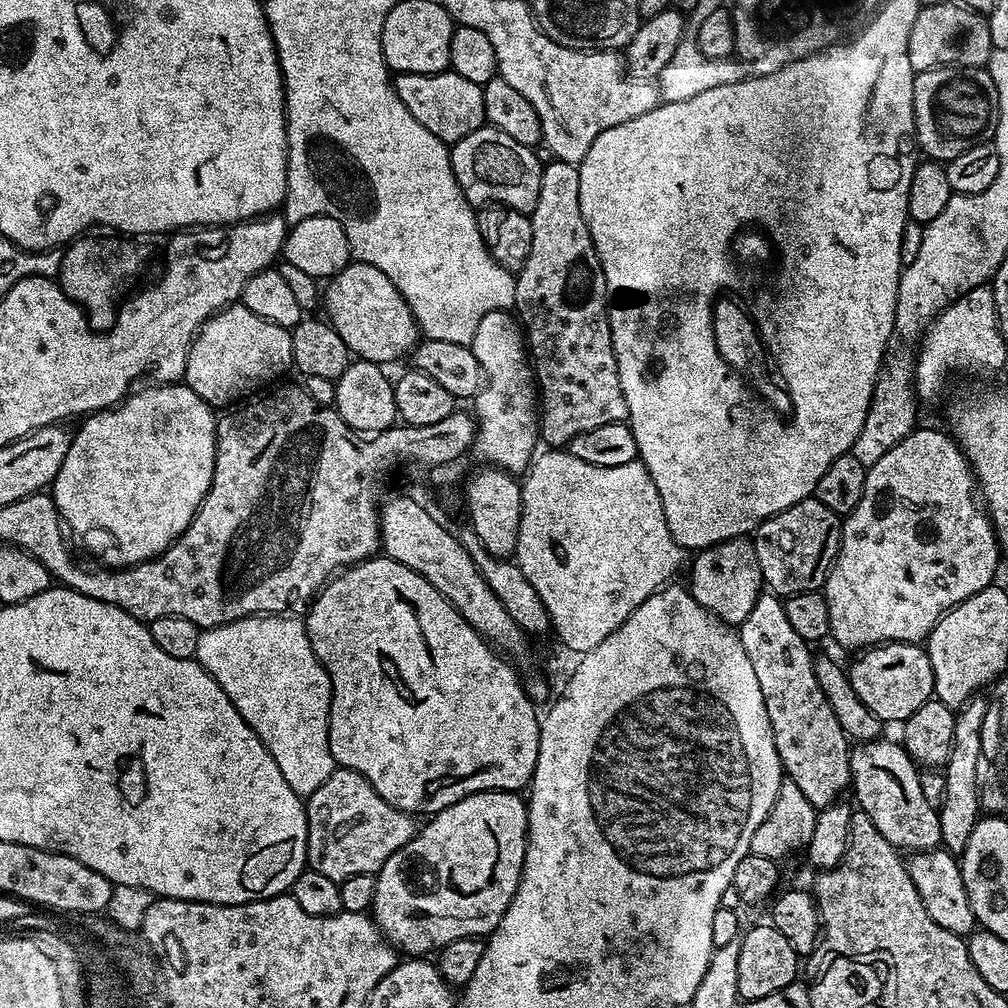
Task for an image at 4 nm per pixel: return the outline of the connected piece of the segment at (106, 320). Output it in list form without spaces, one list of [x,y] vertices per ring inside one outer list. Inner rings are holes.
[[[120,236],[90,237],[79,237],[67,245],[58,282],[67,296],[83,308],[93,331],[111,331],[116,325],[121,287],[124,281],[134,277],[145,264],[146,252],[136,245],[139,243]]]

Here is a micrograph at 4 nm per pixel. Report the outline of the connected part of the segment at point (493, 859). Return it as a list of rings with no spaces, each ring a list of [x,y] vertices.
[[[475,792],[429,820],[432,821],[425,828],[423,825],[402,850],[394,850],[375,873],[374,902],[370,909],[380,933],[393,948],[412,958],[427,957],[450,942],[458,942],[458,938],[484,938],[492,933],[518,890],[528,849],[528,806],[520,792]]]

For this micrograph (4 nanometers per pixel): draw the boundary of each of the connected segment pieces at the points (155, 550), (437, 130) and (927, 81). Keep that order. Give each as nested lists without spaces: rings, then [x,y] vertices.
[[[160,382],[152,387],[156,388],[144,388],[141,392],[133,391],[125,396],[119,404],[105,408],[103,412],[89,415],[83,421],[85,424],[77,432],[75,430],[69,453],[66,454],[61,469],[58,470],[57,476],[50,485],[52,501],[56,503],[56,508],[60,511],[60,519],[66,525],[71,539],[73,541],[76,539],[96,559],[93,561],[99,562],[112,570],[130,568],[133,564],[141,564],[154,559],[156,556],[161,556],[188,529],[194,514],[202,506],[214,478],[218,416],[217,413],[212,413],[215,412],[213,405],[206,403],[202,398],[198,398],[198,394],[194,394],[194,390],[190,390],[188,385],[183,382]]]
[[[451,70],[430,74],[401,72],[394,83],[402,106],[406,106],[406,110],[410,110],[410,114],[414,114],[414,118],[418,118],[418,122],[434,134],[434,138],[443,140],[449,146],[466,138],[466,134],[485,127],[484,89],[470,82],[470,78],[462,78]]]
[[[949,66],[917,72],[914,78],[914,139],[919,151],[936,162],[958,158],[966,150],[989,143],[998,126],[998,90],[987,67]]]

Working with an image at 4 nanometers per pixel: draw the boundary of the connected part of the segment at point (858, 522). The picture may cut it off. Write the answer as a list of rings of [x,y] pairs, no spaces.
[[[917,427],[902,442],[898,442],[880,461],[868,469],[866,486],[862,490],[862,498],[858,506],[849,516],[843,517],[840,530],[840,550],[836,554],[832,568],[828,572],[828,579],[822,589],[826,598],[826,606],[830,606],[830,636],[837,640],[844,648],[863,650],[877,644],[920,644],[927,641],[934,630],[934,626],[956,604],[961,604],[966,598],[978,594],[978,590],[993,587],[996,568],[1002,564],[1000,544],[996,541],[996,532],[992,528],[992,521],[988,519],[987,511],[978,499],[978,485],[972,474],[972,465],[964,457],[964,451],[951,435],[939,432],[936,428]]]

